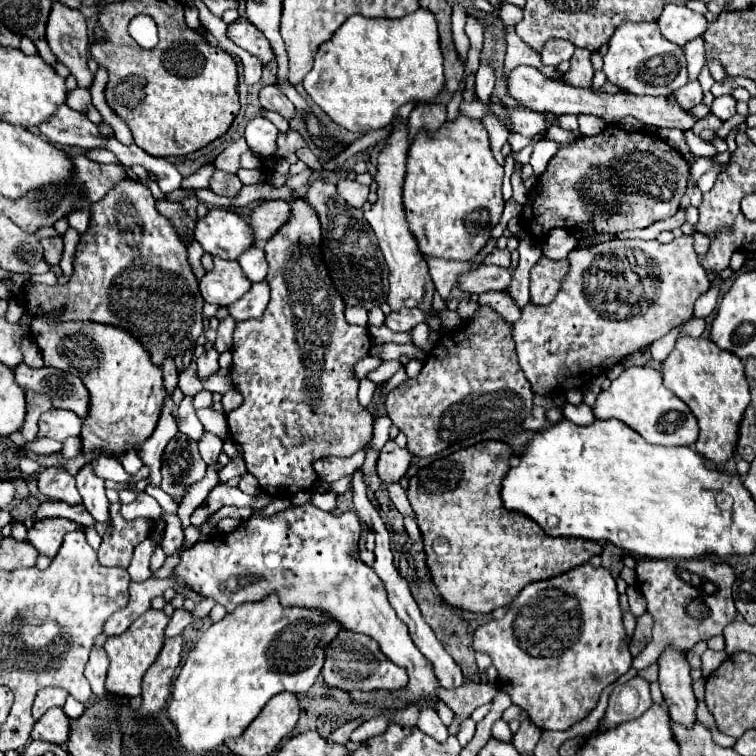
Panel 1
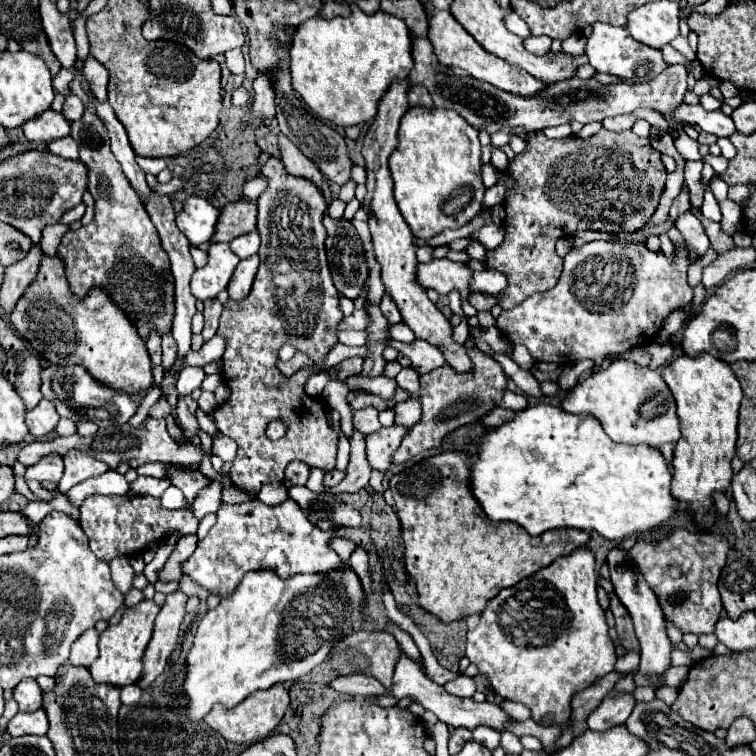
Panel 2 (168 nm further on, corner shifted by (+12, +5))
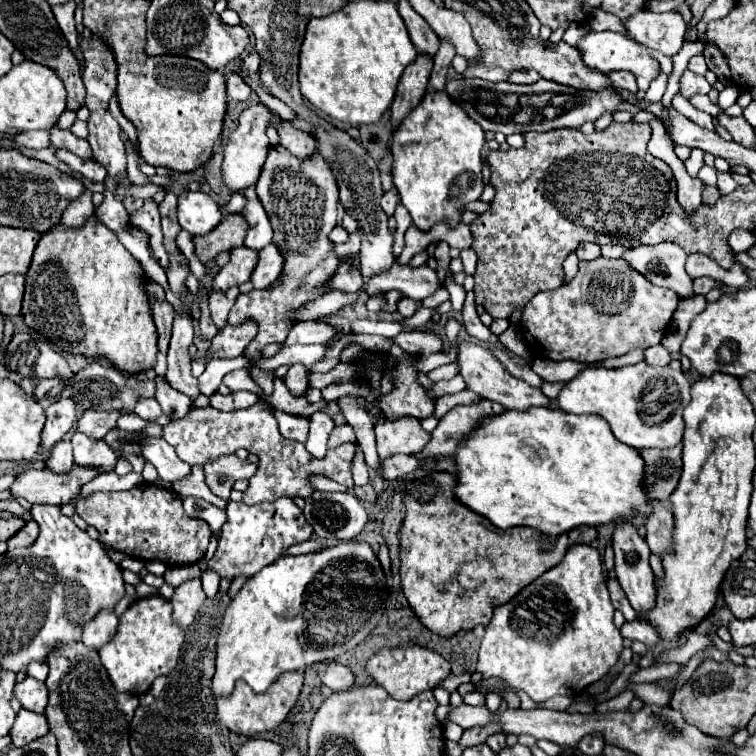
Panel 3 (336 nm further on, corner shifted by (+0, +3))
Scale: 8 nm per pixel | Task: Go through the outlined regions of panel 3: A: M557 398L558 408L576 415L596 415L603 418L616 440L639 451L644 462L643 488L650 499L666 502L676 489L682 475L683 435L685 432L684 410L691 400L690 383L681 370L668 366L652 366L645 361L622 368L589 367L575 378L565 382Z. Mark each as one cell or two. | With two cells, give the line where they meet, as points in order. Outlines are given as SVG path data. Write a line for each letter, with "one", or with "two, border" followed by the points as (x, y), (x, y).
A: two, border (680, 444), (677, 443), (662, 449), (645, 448), (639, 451)

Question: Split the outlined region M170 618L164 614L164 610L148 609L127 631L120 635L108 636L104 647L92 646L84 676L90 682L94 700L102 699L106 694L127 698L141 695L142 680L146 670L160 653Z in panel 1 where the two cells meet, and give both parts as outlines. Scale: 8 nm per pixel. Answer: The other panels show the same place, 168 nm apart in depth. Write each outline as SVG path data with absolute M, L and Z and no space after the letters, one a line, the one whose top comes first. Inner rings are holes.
M148 609L140 615L127 631L120 635L108 636L103 645L108 654L110 664L106 676L105 689L112 696L133 698L141 695L141 685L146 670L155 661L164 644L165 629L171 617L164 614L164 610Z
M92 646L89 653L89 661L84 669L84 676L90 682L94 700L102 699L106 696L105 689L106 676L110 660L103 647Z

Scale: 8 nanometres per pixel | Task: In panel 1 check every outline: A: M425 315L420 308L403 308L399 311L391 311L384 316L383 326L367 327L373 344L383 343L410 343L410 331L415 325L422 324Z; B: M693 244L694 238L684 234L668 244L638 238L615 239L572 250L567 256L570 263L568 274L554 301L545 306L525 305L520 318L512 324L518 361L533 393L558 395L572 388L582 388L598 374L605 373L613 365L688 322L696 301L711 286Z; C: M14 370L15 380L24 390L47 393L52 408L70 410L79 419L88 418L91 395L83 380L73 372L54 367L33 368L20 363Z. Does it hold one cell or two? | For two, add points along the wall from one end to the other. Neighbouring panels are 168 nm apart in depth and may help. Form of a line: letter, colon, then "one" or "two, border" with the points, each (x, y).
A: two, border (383, 326), (392, 331), (408, 332)
B: one
C: one

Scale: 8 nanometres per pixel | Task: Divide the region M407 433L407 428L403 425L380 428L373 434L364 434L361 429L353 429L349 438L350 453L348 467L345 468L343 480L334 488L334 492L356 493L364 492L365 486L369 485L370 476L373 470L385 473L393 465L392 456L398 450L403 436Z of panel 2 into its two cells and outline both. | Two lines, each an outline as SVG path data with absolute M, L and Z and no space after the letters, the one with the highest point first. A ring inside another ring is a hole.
M403 425L380 428L365 438L366 458L370 468L385 473L393 465L392 456L398 450L407 428Z
M353 429L352 436L349 438L351 447L348 467L345 468L344 478L334 488L334 492L364 492L365 486L369 485L373 469L370 468L366 458L366 436L367 434L361 432L361 429Z

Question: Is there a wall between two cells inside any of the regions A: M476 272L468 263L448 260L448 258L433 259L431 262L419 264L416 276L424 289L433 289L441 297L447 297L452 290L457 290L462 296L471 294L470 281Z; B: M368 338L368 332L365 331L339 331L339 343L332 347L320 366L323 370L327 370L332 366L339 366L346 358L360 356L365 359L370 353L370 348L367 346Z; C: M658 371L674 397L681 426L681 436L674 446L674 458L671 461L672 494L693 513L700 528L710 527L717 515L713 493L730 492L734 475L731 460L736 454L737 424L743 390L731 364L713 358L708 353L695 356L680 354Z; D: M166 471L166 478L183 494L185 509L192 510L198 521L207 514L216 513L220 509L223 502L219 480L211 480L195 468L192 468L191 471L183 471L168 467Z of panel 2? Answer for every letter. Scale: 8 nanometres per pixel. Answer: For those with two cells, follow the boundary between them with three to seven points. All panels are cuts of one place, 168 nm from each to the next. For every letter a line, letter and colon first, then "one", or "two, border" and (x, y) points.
A: one
B: two, border (339, 342), (356, 346), (366, 344)
C: one
D: two, border (212, 480), (211, 484), (207, 485), (193, 500), (192, 509)

